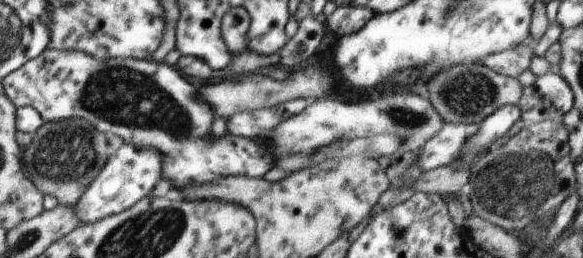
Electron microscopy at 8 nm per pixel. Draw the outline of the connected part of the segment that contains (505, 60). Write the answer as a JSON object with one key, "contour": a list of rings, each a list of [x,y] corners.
{"contour":[[[525,42],[512,49],[490,54],[482,62],[493,72],[518,77],[529,69],[533,56],[532,42]]]}

